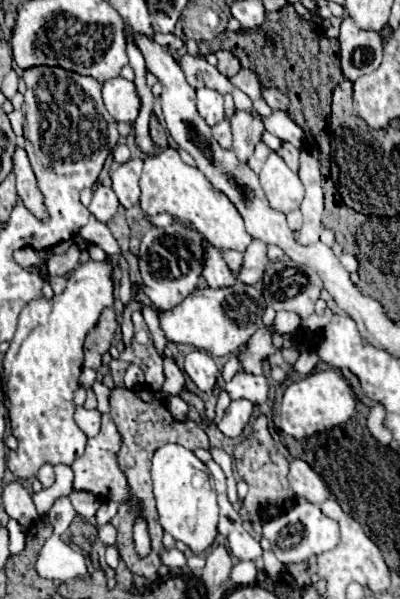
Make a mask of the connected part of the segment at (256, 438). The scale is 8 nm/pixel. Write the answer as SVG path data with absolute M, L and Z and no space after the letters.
M260 415L260 417L256 417L252 421L248 435L234 449L234 461L236 461L238 473L248 483L248 495L244 497L244 509L248 513L256 513L260 507L264 507L268 503L282 503L282 501L286 501L292 495L288 479L286 479L286 475L288 475L288 461L286 461L286 457L282 453L278 453L278 449L274 445L274 439L268 433L264 415Z

